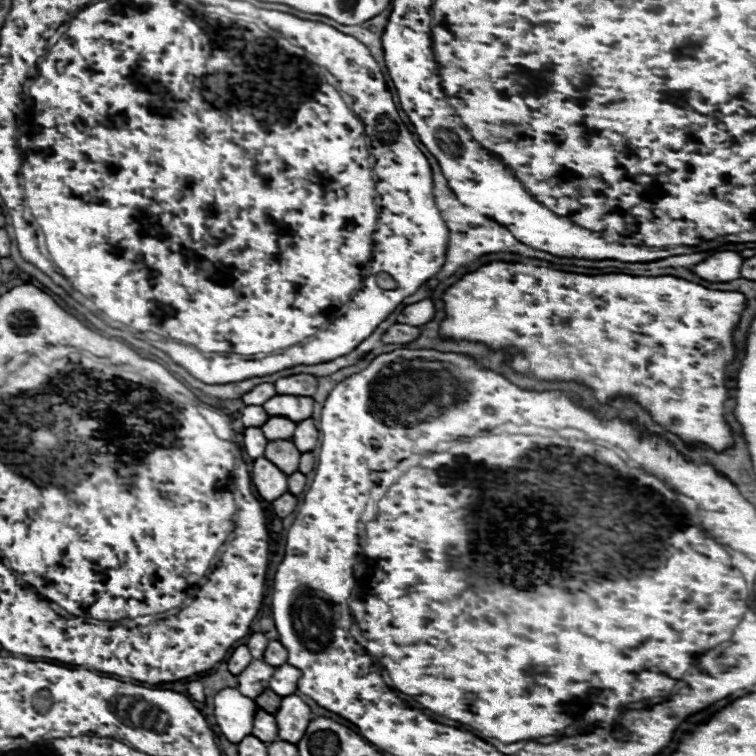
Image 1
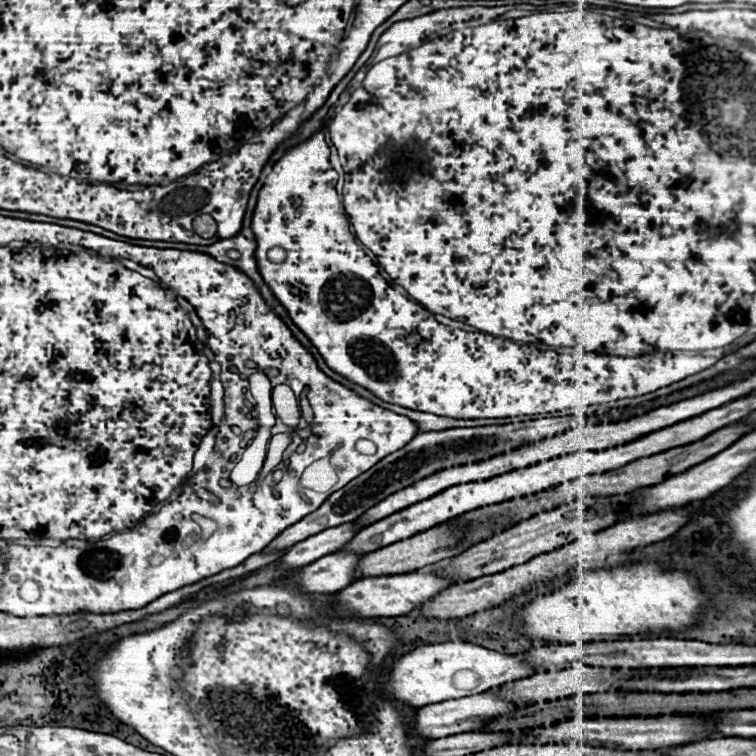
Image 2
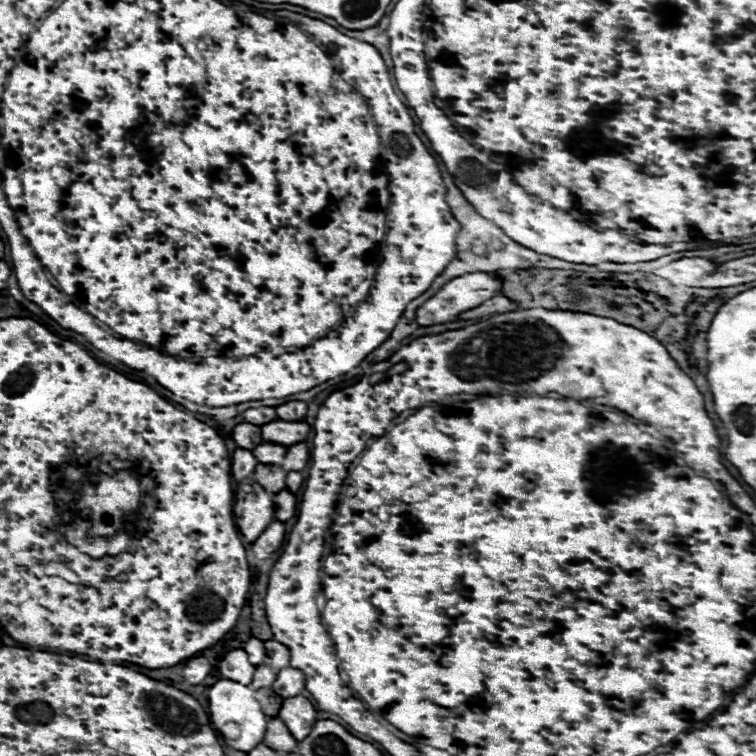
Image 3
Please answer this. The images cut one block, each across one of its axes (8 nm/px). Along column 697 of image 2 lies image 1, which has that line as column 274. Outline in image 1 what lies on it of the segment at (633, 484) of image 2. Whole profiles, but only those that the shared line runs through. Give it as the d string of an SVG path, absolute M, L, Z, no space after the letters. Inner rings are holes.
M274 440L268 442L264 456L276 464L284 474L294 474L298 470L298 460L300 460L300 452L294 446L292 440Z

